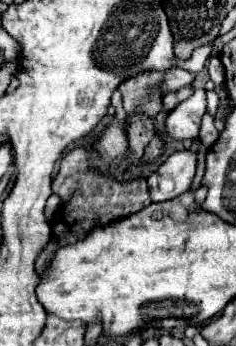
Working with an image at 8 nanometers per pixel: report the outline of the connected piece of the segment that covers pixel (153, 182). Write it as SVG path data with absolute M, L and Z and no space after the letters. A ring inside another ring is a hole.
M179 151L167 157L167 161L147 179L151 199L167 201L189 191L195 177L195 163L197 157L191 151Z

